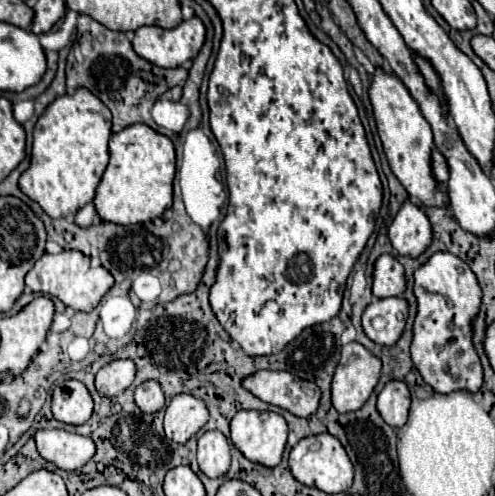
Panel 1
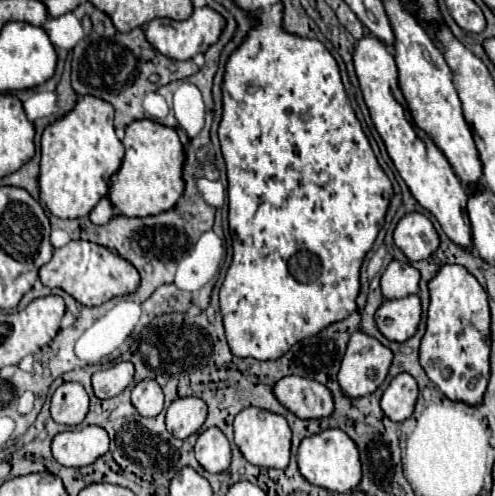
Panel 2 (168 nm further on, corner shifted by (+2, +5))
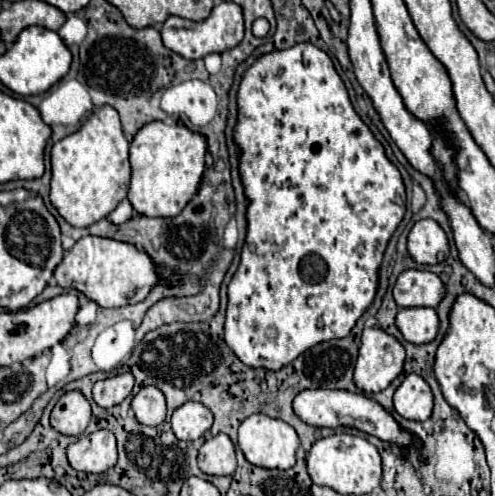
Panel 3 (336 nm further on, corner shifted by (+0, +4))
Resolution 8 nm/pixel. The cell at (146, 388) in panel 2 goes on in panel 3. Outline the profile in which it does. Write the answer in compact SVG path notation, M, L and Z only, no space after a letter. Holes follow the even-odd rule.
M156 385L142 387L132 397L132 409L142 425L160 425L166 419L166 399Z

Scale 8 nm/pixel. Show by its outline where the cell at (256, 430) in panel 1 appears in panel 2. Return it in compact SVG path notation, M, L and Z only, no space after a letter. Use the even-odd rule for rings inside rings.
M244 408L236 418L234 418L234 442L240 448L242 456L262 468L276 468L282 470L290 462L290 426L286 418L272 414L262 408Z

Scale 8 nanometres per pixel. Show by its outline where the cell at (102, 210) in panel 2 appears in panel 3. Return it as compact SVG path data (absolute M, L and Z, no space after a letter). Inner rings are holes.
M122 199L122 201L116 205L116 209L114 209L106 219L108 219L110 223L114 223L114 225L120 225L120 223L128 221L132 215L134 215L132 205L128 203L128 199Z

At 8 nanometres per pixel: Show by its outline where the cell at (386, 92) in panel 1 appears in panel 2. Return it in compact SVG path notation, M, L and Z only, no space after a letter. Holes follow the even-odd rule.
M362 36L354 46L352 58L354 58L354 70L356 70L356 76L360 82L360 90L364 94L364 102L370 110L372 122L374 122L378 134L382 136L396 170L400 172L404 182L410 186L412 196L428 212L432 212L436 216L444 234L454 244L460 244L462 248L472 250L472 228L468 224L468 212L464 208L464 204L468 202L468 194L466 194L460 178L454 174L446 156L434 144L434 140L430 136L426 136L414 124L412 116L408 112L406 100L398 88L398 70L396 70L396 62L390 54L390 48L374 36Z

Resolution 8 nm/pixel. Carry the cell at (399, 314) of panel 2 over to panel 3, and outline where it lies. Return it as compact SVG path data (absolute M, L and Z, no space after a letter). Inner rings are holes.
M404 307L396 315L396 327L410 343L428 343L436 337L438 315L432 307Z

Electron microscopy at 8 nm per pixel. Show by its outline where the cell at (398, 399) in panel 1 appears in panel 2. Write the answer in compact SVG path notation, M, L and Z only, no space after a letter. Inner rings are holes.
M406 372L398 374L390 382L390 386L386 388L386 392L382 396L382 410L390 420L402 422L412 416L414 406L416 406L416 398L418 398L416 380Z

